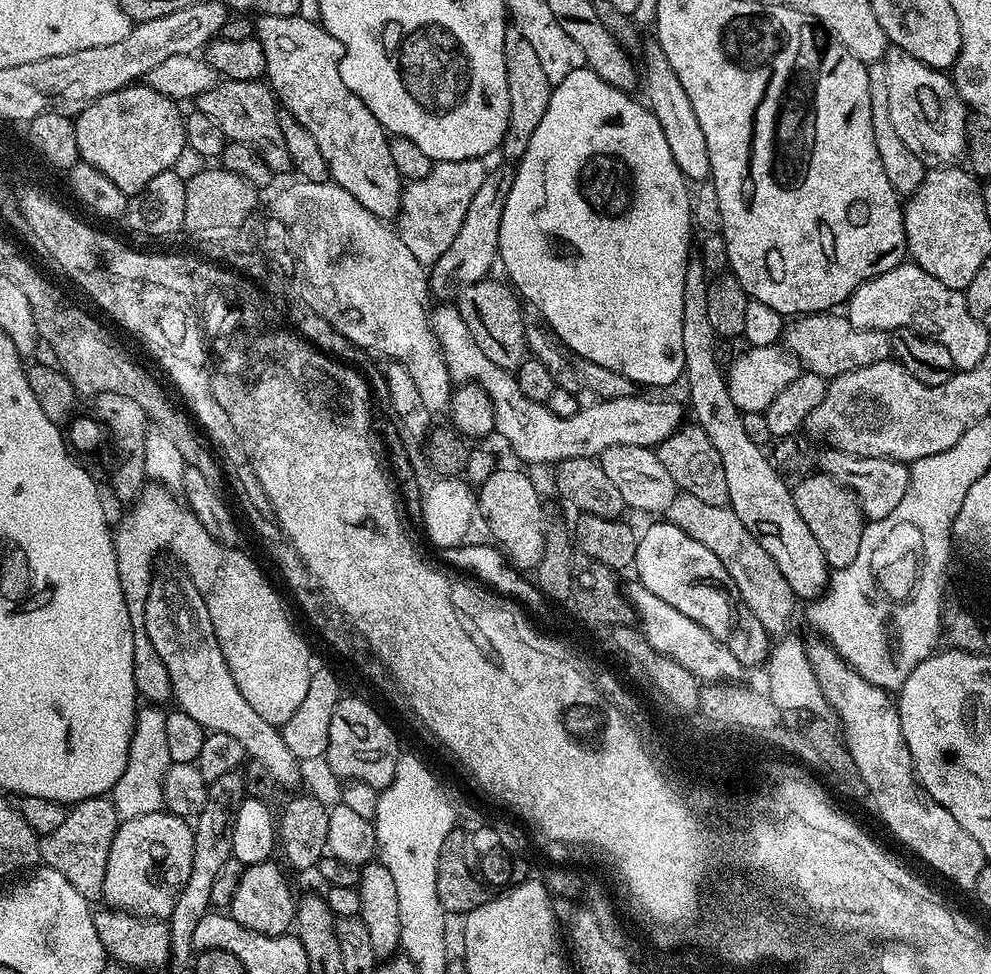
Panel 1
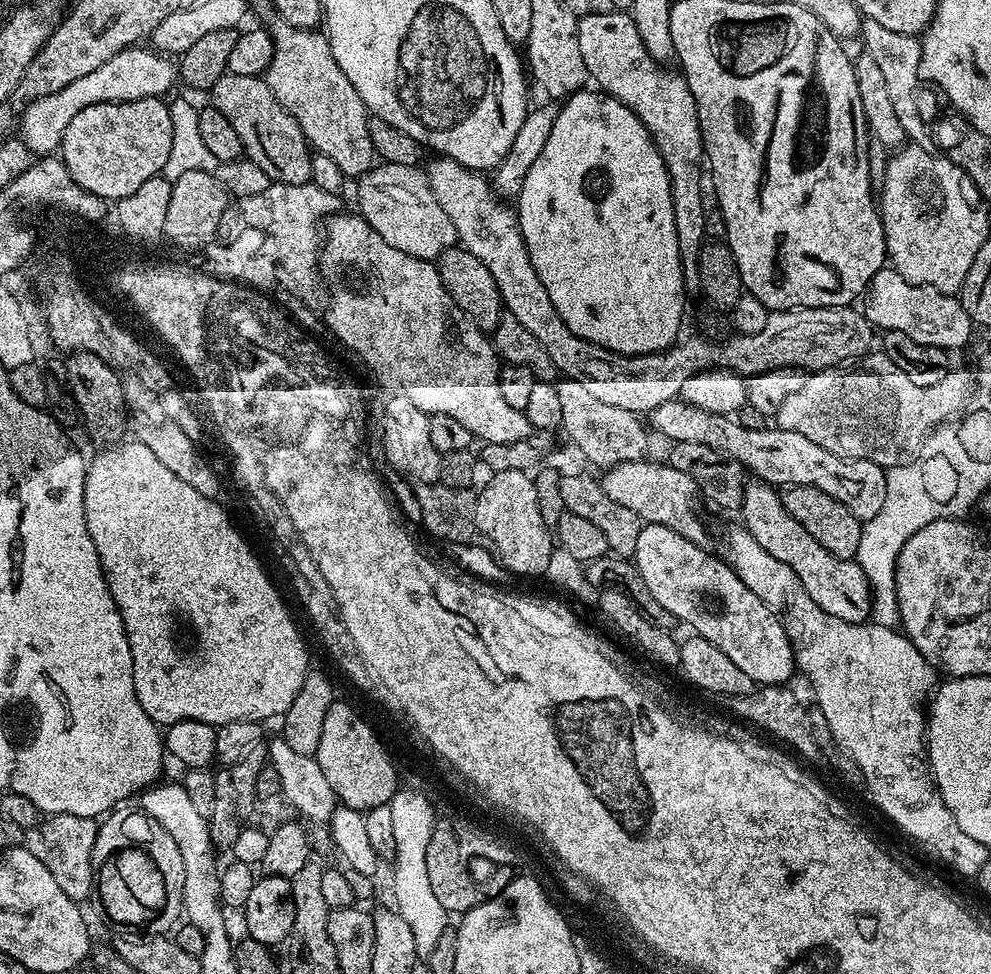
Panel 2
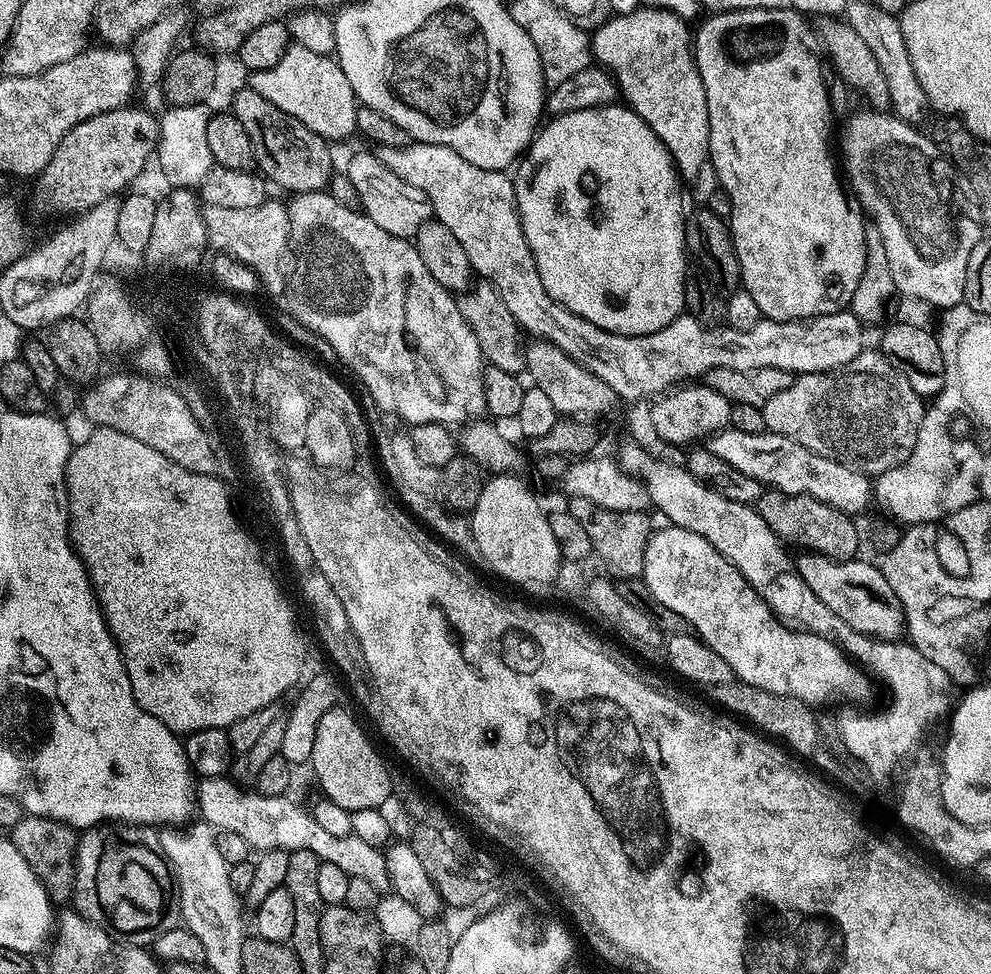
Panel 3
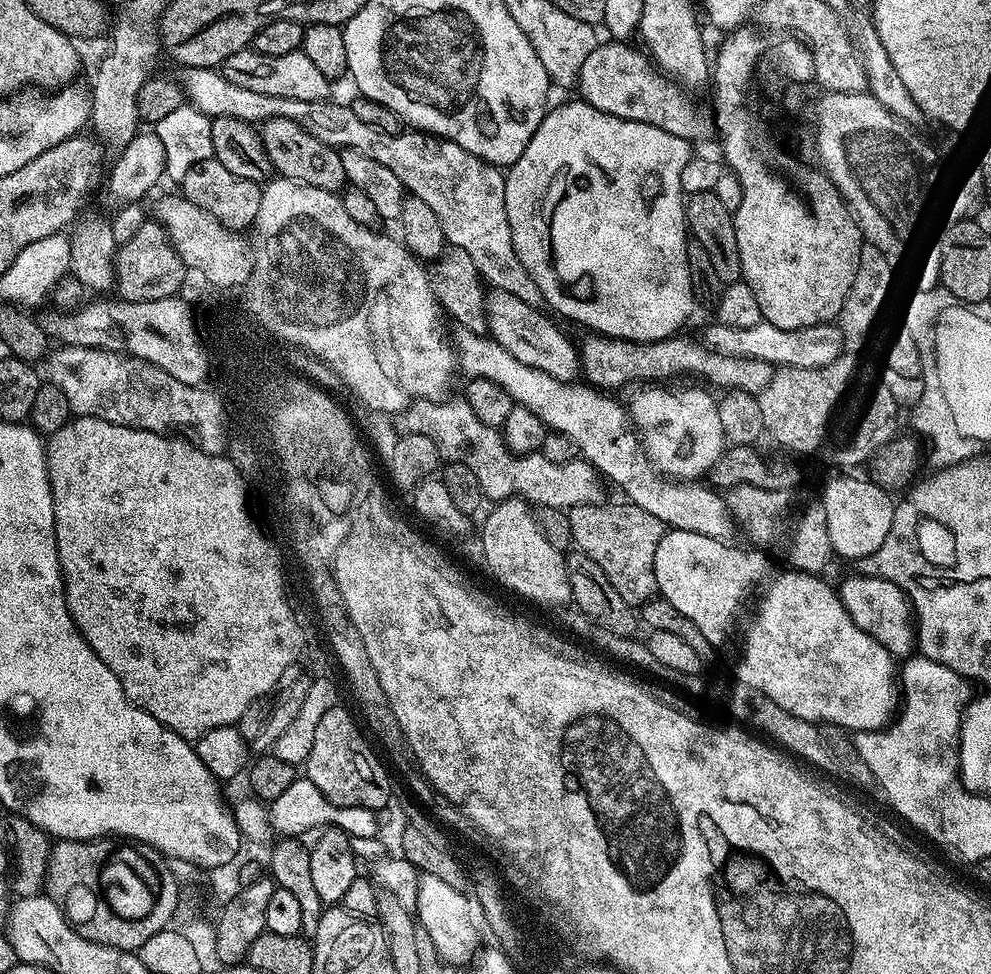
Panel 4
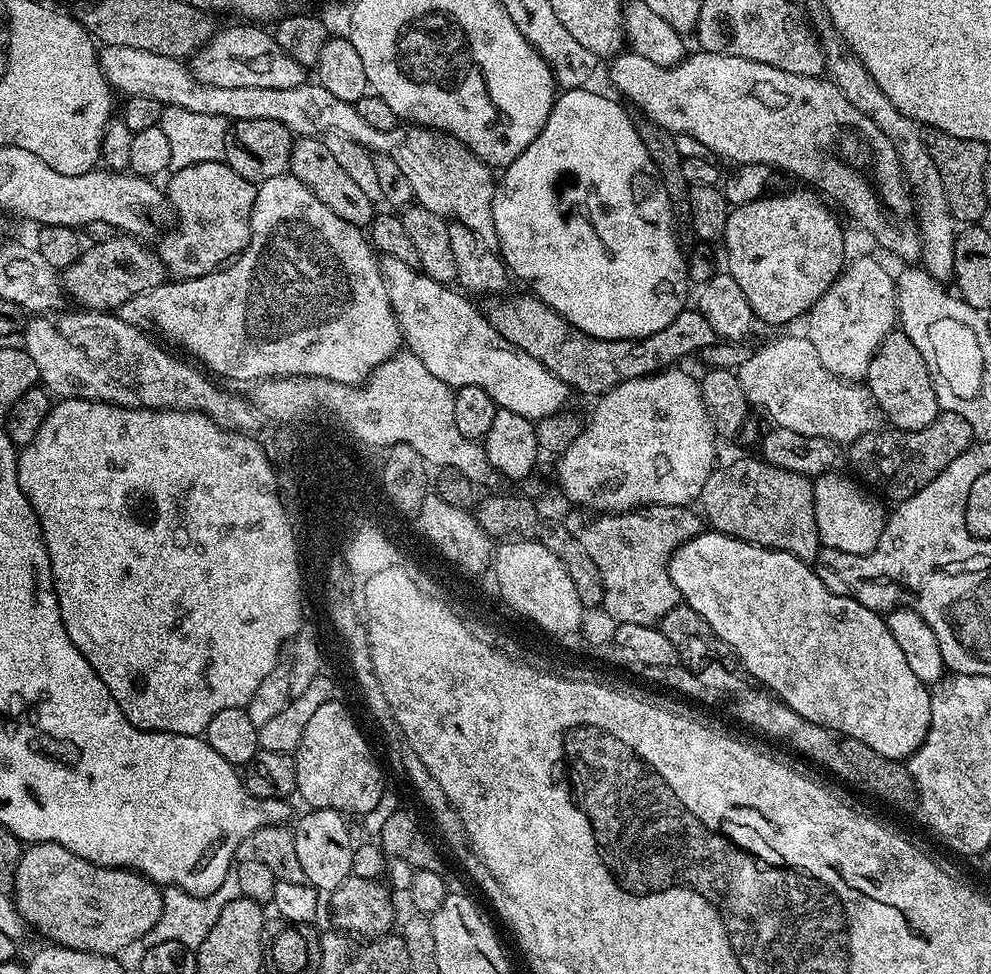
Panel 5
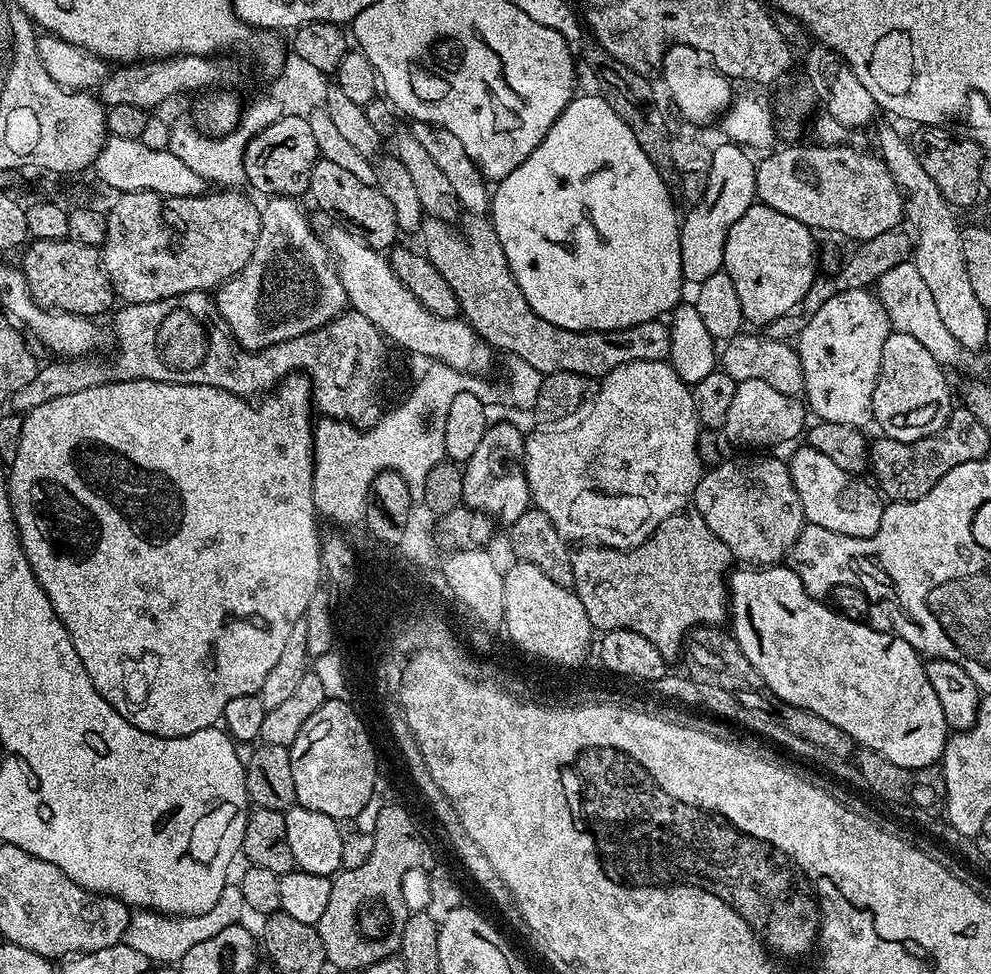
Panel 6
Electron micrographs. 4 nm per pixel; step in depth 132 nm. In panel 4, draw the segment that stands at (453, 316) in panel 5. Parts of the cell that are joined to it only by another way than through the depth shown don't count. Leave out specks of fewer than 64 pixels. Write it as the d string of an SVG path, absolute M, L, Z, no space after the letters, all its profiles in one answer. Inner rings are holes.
M465 330L459 334L454 340L459 371L461 368L468 378L477 376L498 382L513 402L537 415L545 429L566 434L574 442L577 453L594 465L601 477L612 479L628 495L627 503L646 510L646 514L654 514L654 518L677 532L697 532L715 540L731 537L734 521L728 514L725 497L711 487L703 488L703 483L677 482L653 471L625 405L623 408L608 397L611 395L587 382L559 380L534 366L526 366L526 362L518 362L510 350L487 334Z

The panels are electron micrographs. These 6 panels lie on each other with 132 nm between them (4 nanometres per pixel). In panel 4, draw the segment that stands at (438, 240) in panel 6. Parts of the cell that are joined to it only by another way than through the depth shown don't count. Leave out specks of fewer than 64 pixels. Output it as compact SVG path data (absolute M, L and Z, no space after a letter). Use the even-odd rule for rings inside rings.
M588 334L578 344L578 357L583 379L601 389L620 388L631 380L640 382L668 382L671 376L680 376L683 372L697 372L704 380L717 384L720 390L737 388L758 394L768 382L770 366L761 360L738 356L727 356L709 348L703 339L677 334L654 342L637 340L618 340L610 336Z

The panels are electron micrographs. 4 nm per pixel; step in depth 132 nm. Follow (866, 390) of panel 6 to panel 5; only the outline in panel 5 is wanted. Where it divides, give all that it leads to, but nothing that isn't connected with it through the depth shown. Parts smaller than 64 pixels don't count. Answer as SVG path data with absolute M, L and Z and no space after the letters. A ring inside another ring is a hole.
M872 256L849 259L840 277L830 290L818 298L818 302L806 313L808 341L818 350L822 366L832 376L860 382L867 377L868 367L876 348L898 324L896 306L896 282L893 273L888 273Z

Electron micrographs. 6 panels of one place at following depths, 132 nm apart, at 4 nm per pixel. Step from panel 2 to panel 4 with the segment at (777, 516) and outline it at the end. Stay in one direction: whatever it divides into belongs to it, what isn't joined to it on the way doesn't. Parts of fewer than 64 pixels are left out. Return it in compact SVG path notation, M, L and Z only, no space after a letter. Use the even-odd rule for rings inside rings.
M857 574L838 588L840 600L857 626L866 630L894 658L908 658L917 651L918 628L914 623L914 609L904 592L886 578Z

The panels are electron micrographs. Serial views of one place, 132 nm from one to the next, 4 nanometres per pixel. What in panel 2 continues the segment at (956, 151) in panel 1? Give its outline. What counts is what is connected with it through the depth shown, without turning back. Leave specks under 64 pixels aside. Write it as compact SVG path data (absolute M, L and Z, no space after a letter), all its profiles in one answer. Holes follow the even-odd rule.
M869 19L861 23L859 39L864 40L863 51L874 58L875 64L882 70L894 111L902 121L905 137L913 144L927 145L928 127L936 120L937 93L920 78L920 40L915 36L894 34L894 30L886 30L886 26Z

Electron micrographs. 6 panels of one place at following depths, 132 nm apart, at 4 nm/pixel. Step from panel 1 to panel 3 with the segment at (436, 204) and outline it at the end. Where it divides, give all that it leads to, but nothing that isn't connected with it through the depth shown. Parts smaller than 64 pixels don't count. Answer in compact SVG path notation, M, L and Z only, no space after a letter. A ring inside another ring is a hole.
M375 151L354 153L348 160L346 174L350 182L354 182L354 190L358 190L360 208L364 215L370 218L370 222L382 226L386 234L405 238L415 237L419 226L432 216L432 208L428 204L428 199L422 194L422 190L398 178L394 170L390 170L380 161Z

